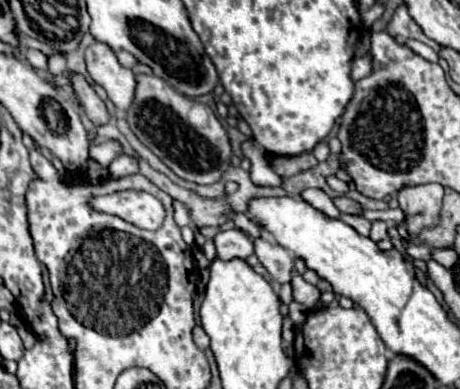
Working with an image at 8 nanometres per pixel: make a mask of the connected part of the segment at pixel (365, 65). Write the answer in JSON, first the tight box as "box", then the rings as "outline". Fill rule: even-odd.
{"box":[352,55,370,81],"outline":[[[364,55],[364,57],[356,57],[352,61],[352,79],[358,81],[362,77],[366,77],[366,73],[370,73],[370,55]]]}

